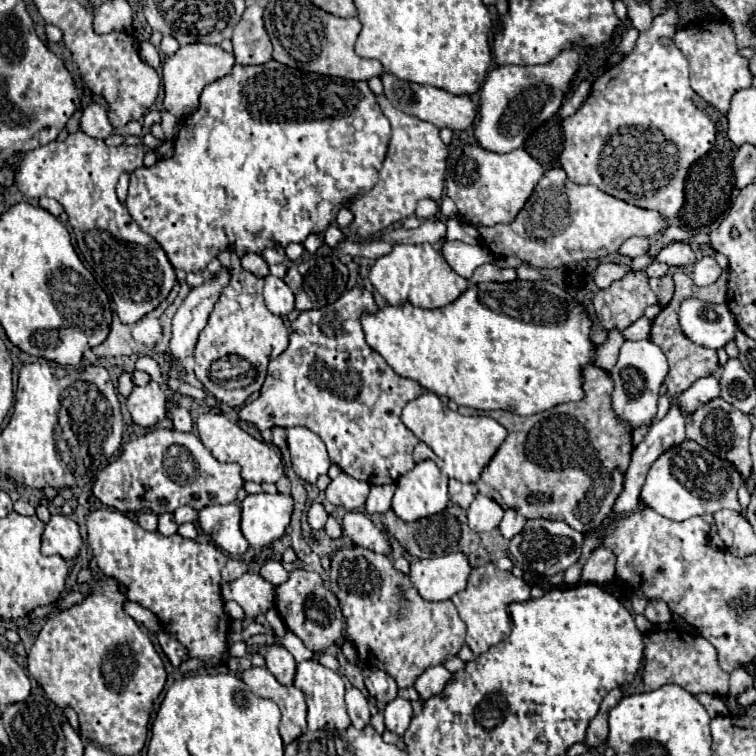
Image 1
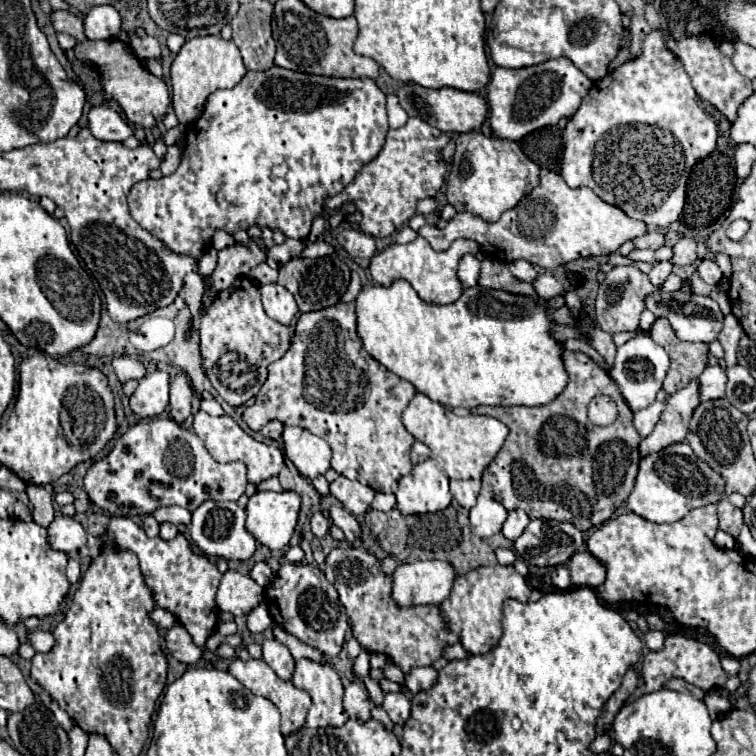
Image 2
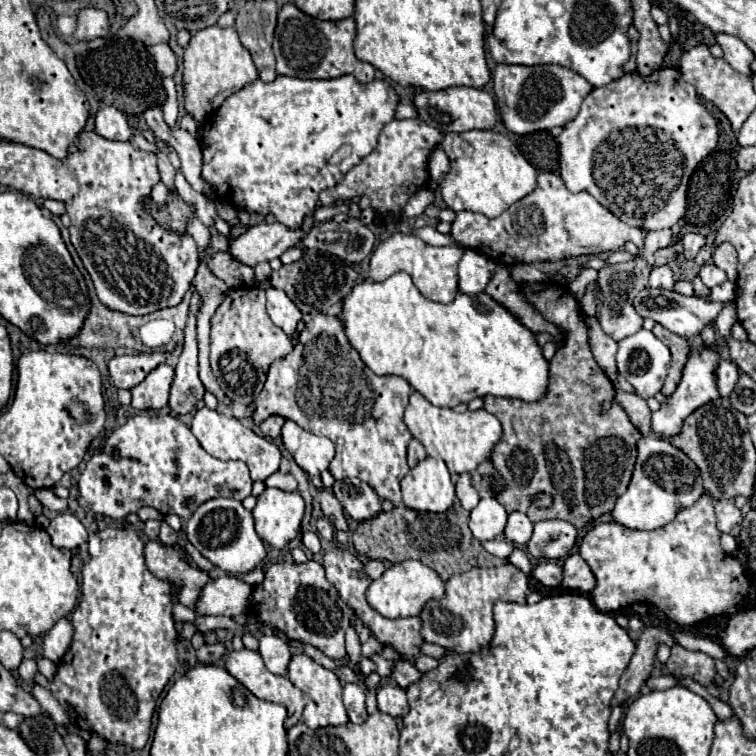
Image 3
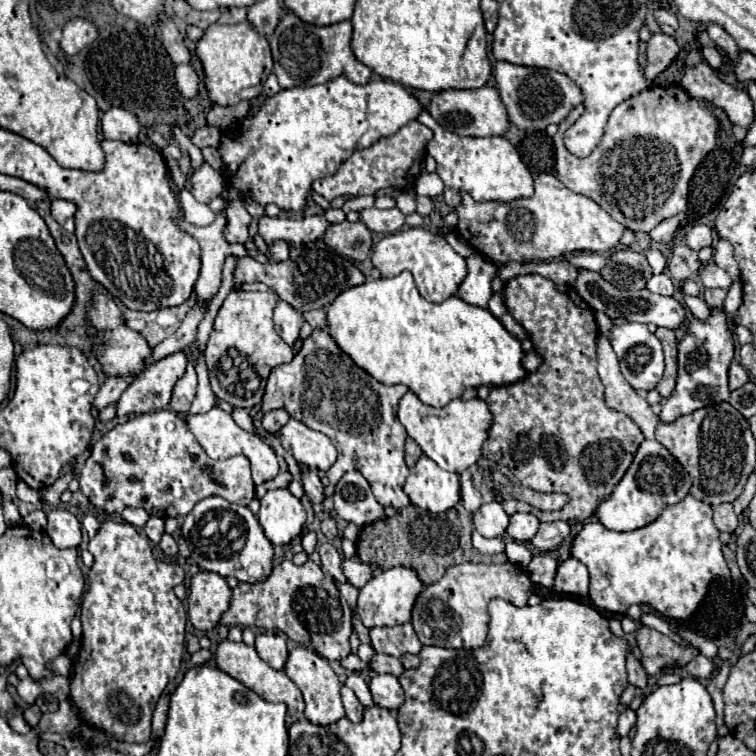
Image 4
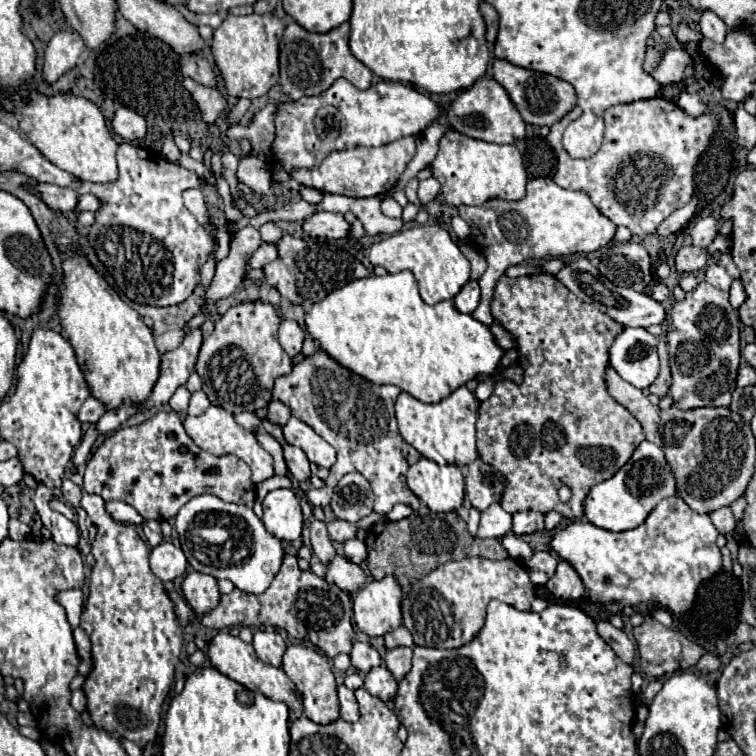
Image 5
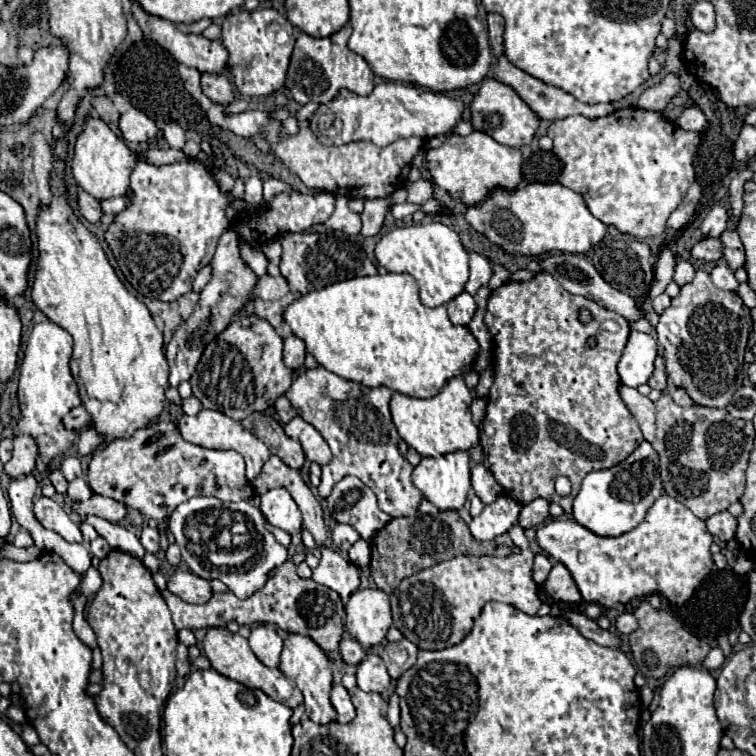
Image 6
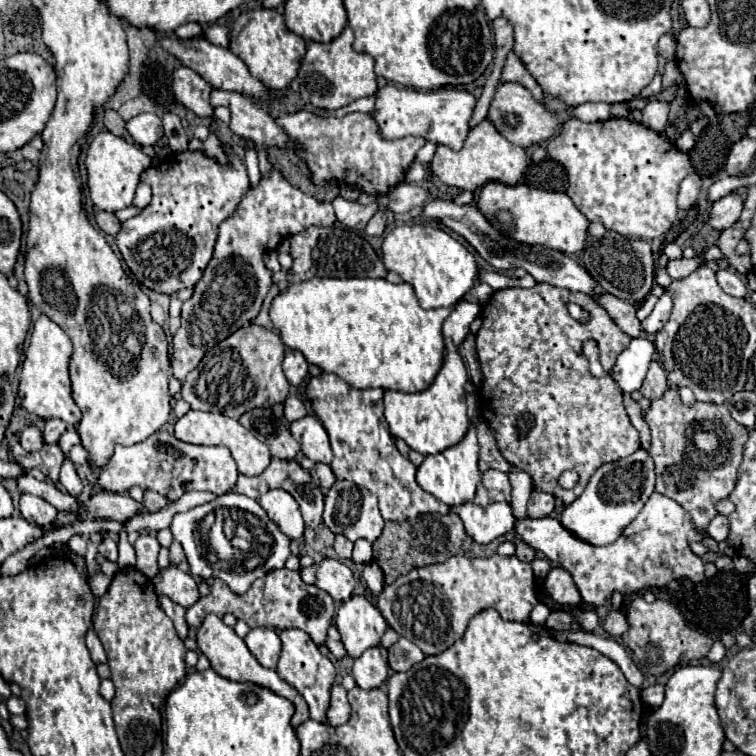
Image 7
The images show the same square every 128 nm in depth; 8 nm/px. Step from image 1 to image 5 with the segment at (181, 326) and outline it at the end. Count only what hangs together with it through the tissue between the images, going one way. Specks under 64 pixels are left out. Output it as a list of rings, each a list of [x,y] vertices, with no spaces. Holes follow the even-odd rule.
[[[316,212],[304,222],[304,232],[316,238],[346,238],[350,234],[350,224],[342,214]],[[274,222],[264,224],[264,226],[260,228],[260,234],[262,234],[262,240],[264,240],[264,242],[272,242],[272,244],[278,244],[278,240],[282,238],[282,230],[280,230],[280,226],[274,224]]]

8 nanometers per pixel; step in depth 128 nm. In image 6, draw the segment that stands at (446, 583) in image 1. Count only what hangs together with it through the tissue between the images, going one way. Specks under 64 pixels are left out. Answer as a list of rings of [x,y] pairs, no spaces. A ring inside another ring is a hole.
[[[372,588],[356,590],[346,604],[344,626],[362,648],[380,644],[392,626],[388,594]]]

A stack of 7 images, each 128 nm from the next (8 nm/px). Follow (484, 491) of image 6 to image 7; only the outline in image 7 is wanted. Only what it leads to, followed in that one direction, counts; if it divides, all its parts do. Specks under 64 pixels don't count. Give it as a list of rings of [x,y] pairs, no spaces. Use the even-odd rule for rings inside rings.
[[[486,470],[482,474],[482,484],[488,490],[492,502],[510,502],[512,500],[512,486],[504,472]]]

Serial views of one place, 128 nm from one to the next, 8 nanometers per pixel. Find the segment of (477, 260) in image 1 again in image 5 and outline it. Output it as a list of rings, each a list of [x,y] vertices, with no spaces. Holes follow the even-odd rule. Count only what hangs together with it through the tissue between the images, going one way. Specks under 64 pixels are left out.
[[[468,282],[456,296],[454,296],[454,306],[458,312],[464,312],[464,314],[472,314],[478,306],[478,300],[480,300],[480,288],[478,288],[478,282]]]

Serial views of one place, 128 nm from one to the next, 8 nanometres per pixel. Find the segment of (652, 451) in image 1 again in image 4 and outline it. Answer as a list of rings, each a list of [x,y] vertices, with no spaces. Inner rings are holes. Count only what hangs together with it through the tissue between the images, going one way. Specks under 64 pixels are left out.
[[[704,290],[704,302],[710,308],[710,316],[700,320],[696,316],[688,318],[688,330],[684,338],[678,342],[678,380],[674,392],[662,404],[660,420],[672,422],[684,414],[690,414],[698,408],[728,402],[728,370],[734,362],[734,338],[728,326],[728,316],[724,312],[726,290]]]

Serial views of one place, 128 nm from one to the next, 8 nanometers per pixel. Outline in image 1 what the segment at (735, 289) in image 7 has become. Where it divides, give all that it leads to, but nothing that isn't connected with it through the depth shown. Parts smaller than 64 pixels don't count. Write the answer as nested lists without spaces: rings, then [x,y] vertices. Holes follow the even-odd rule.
[[[704,256],[702,260],[698,260],[694,264],[694,272],[692,272],[692,280],[696,286],[708,286],[712,282],[718,280],[722,268],[718,266],[718,262],[712,256]]]

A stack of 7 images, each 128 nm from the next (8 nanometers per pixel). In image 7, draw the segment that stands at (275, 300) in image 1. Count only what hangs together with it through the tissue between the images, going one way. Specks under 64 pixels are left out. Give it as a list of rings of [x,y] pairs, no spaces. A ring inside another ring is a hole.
[[[286,352],[286,358],[284,358],[284,376],[286,380],[290,382],[290,386],[294,388],[300,388],[302,382],[306,380],[308,376],[308,362],[304,360],[304,356],[300,352]]]

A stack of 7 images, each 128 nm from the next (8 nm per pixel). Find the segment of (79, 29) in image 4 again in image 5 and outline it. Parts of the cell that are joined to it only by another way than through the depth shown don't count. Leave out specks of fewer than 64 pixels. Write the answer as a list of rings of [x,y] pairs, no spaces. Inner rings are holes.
[[[74,32],[56,34],[44,52],[42,78],[46,84],[54,84],[60,76],[76,66],[78,56],[84,52],[84,42]]]

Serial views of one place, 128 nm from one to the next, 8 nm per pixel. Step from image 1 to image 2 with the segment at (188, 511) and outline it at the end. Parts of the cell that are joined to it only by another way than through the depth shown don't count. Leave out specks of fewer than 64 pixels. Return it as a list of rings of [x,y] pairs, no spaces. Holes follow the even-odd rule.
[[[162,506],[152,512],[152,516],[162,524],[162,522],[172,522],[172,524],[188,524],[190,512],[180,508],[180,506]]]

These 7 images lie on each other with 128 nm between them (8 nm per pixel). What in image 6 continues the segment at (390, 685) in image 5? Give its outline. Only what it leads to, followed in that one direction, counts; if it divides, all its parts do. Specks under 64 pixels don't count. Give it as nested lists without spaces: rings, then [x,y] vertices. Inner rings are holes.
[[[370,652],[358,664],[356,680],[358,680],[358,688],[364,692],[384,692],[392,684],[392,678],[390,678],[382,658],[376,654],[370,654]]]

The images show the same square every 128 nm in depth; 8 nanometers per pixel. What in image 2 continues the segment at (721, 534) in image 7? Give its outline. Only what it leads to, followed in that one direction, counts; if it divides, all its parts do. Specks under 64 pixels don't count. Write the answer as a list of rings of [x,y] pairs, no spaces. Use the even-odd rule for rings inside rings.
[[[722,498],[718,502],[718,520],[720,520],[720,530],[736,538],[742,528],[742,510],[732,506],[728,498]]]

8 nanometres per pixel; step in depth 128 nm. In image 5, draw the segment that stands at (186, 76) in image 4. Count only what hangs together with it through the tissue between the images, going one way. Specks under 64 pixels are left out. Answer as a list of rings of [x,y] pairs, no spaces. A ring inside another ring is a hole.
[[[184,78],[184,88],[192,94],[192,98],[196,100],[204,122],[214,124],[218,118],[222,118],[228,112],[228,104],[226,98],[214,90],[214,88],[204,88],[200,84],[196,84],[196,80],[192,78]]]

